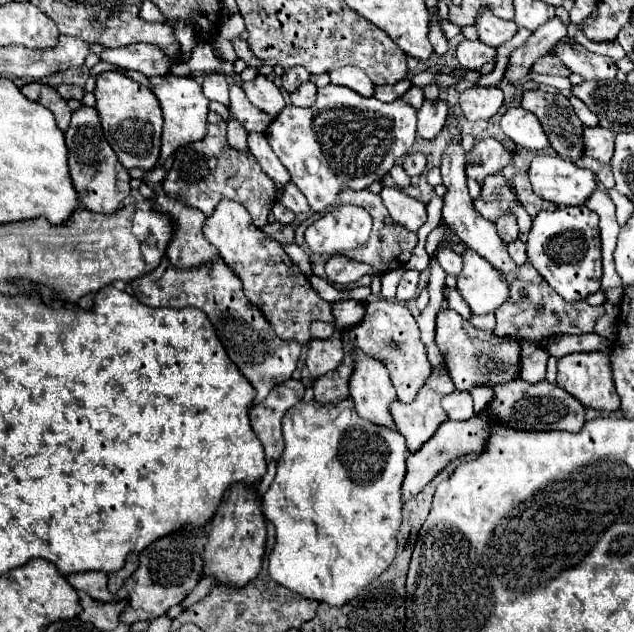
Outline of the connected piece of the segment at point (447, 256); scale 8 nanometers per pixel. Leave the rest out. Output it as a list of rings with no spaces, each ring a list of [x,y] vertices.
[[[442,245],[436,251],[436,257],[438,257],[438,261],[440,261],[440,265],[442,265],[442,269],[446,273],[450,273],[450,275],[456,277],[462,271],[462,259],[460,259],[460,255],[456,255],[448,245]]]

